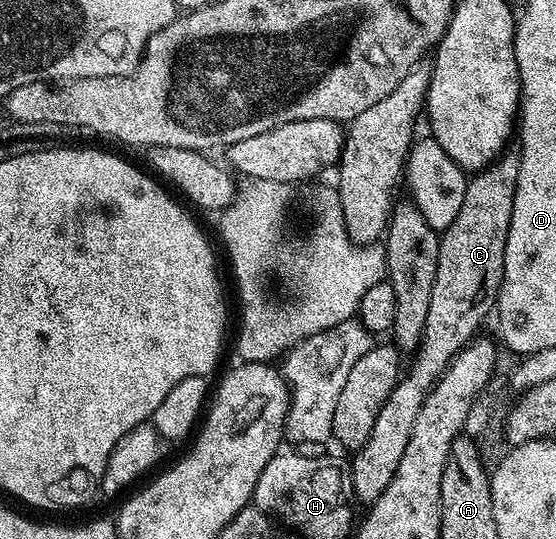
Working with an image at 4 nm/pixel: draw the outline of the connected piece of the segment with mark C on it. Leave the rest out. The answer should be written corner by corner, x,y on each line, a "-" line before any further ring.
503,153
498,156
497,159
494,160
494,162
488,164
487,167
485,167
482,171
475,171
473,174
469,176
468,182
466,184
466,188
464,189
464,205
460,205
460,213
456,213
456,221
452,221
452,225
448,225
448,229
444,232
441,232
439,241
438,241
438,260
436,261
436,281
432,281
432,301
428,305
428,321
424,321
424,333
422,334
422,340
420,341
420,345
418,346
418,350
413,352
412,359
414,359
414,364
411,365
410,368
405,368
404,374
399,378
398,384
394,386
392,389
392,393
388,397
388,401
384,401
384,409
380,409
380,414
376,417
376,425
372,425
372,433
368,437
368,441
364,441
364,445
359,451
353,452
352,458
354,459
352,461
349,460
348,466
350,468
350,476
352,477
352,485
354,486
354,493
355,496
359,500
362,499
364,501
363,504
369,505
374,502
374,500
378,499
380,497
380,493
384,493
384,489
388,489
388,481
392,481
392,477
396,473
396,465
400,465
400,457
404,457
404,449
408,446
408,437
412,437
412,425
416,425
416,416
420,414
420,405
425,401
426,394
431,391
431,389
434,387
434,384
438,382
439,379
442,378
442,375
446,372
446,368
449,367
450,362
454,360
455,355
458,354
459,351
462,350
463,347
466,346
467,343
471,342
479,334
478,326
481,325
482,322
485,321
486,318
491,318
492,312
495,310
496,304
498,302
498,294
500,293
500,285
502,284
502,278
504,277
504,245
508,241
508,225
512,221
512,205
514,204
514,198
516,197
516,177
520,173
520,161
518,160
517,154
514,153

